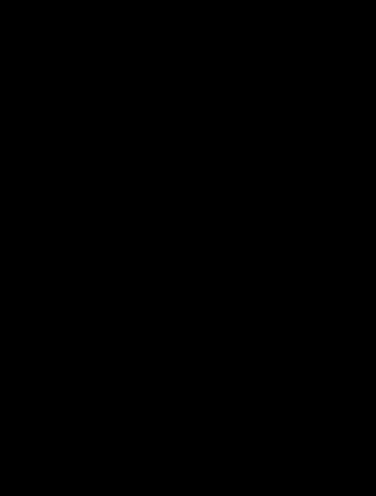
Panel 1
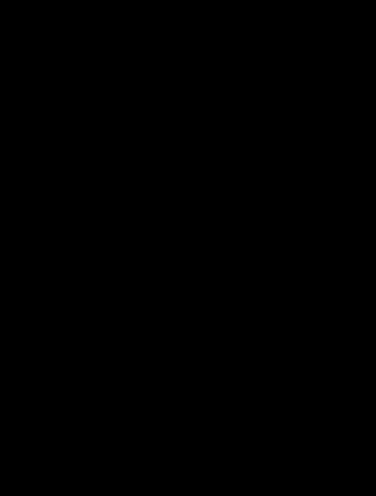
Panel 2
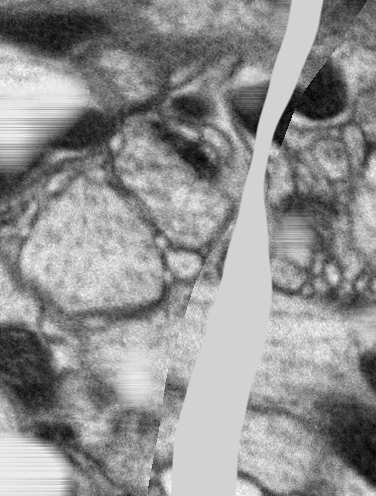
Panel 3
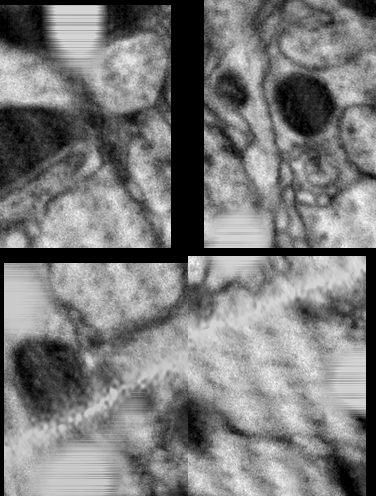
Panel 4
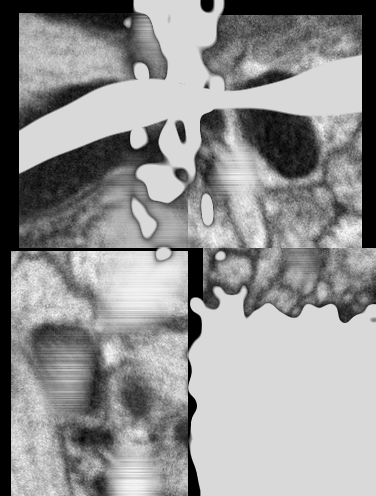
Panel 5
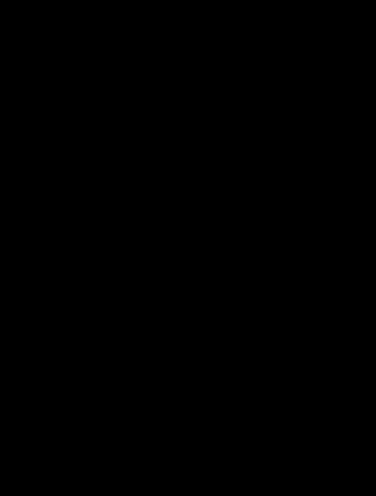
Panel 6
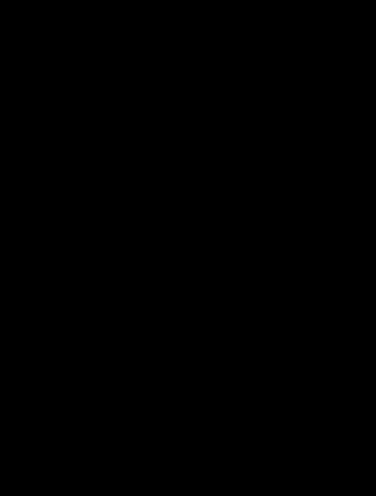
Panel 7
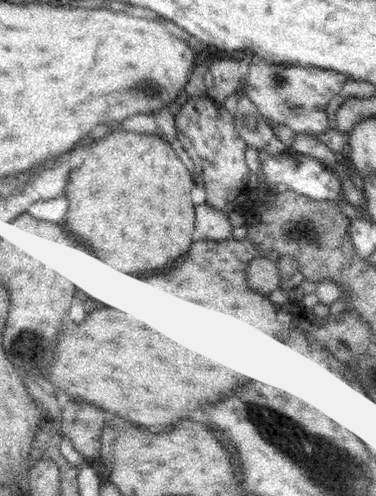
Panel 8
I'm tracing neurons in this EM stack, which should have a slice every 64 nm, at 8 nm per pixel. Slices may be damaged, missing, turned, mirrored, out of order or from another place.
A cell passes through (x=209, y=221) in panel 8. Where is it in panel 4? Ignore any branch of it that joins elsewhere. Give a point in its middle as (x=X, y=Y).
(x=189, y=268)

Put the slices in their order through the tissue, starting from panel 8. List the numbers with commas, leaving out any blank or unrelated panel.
8, 3, 5, 4

